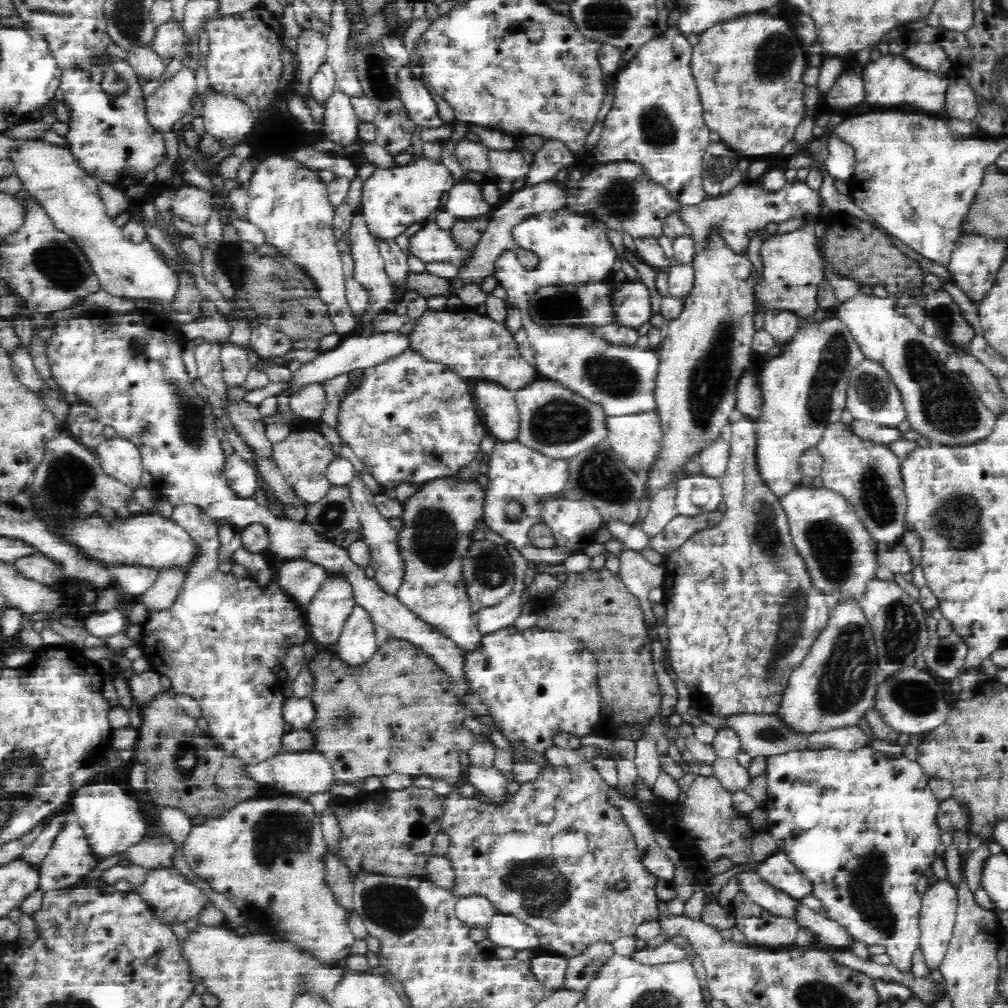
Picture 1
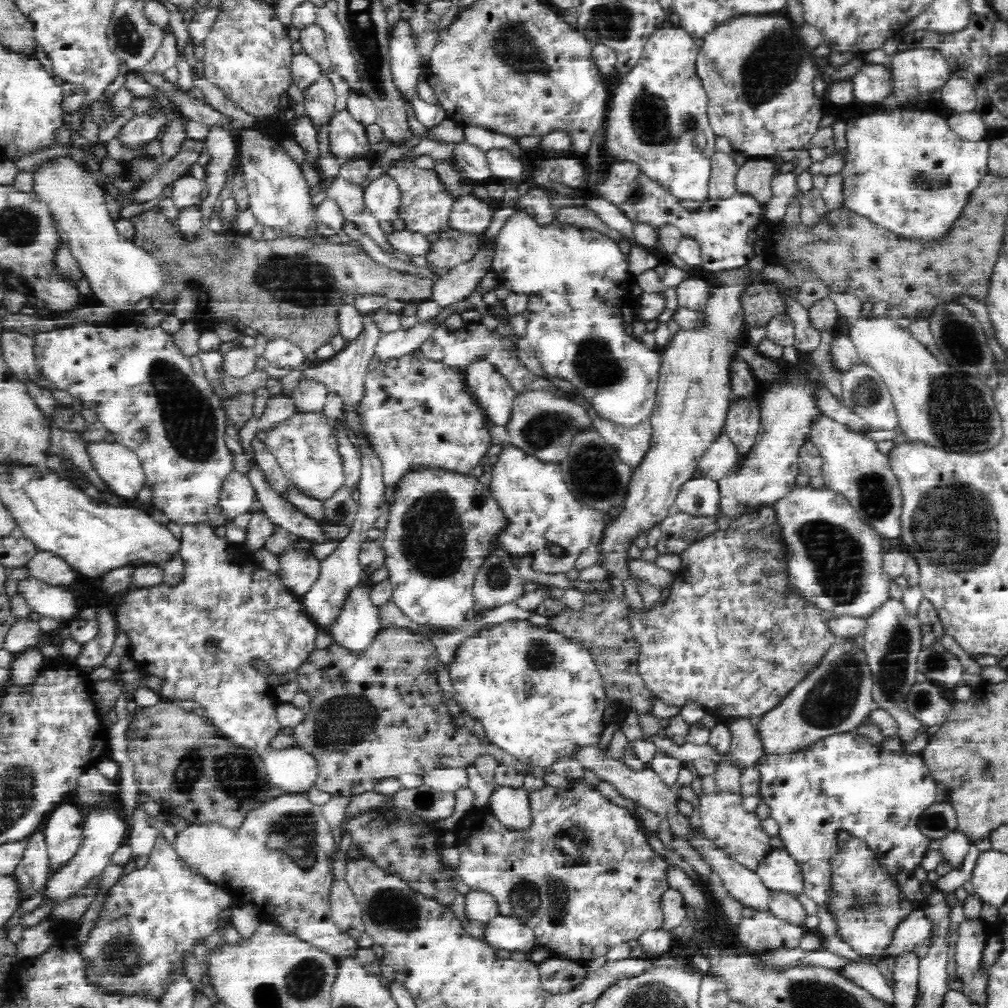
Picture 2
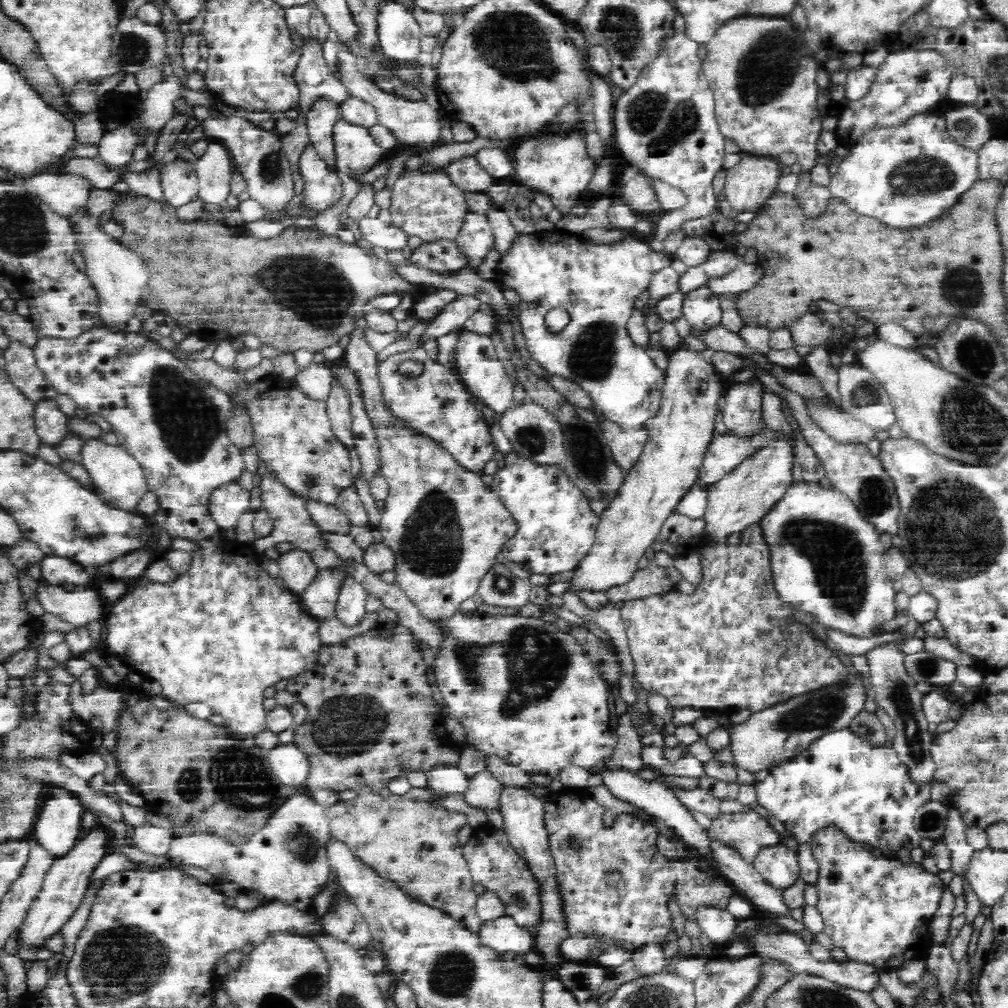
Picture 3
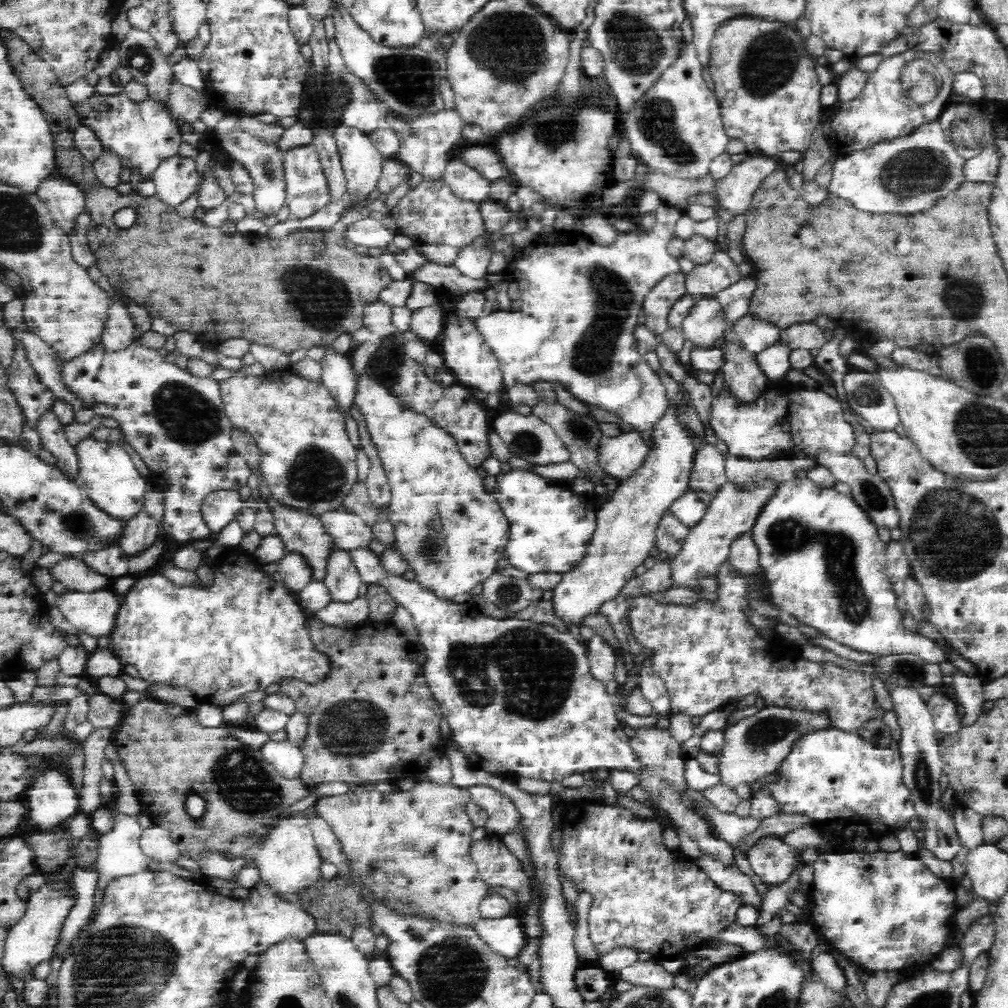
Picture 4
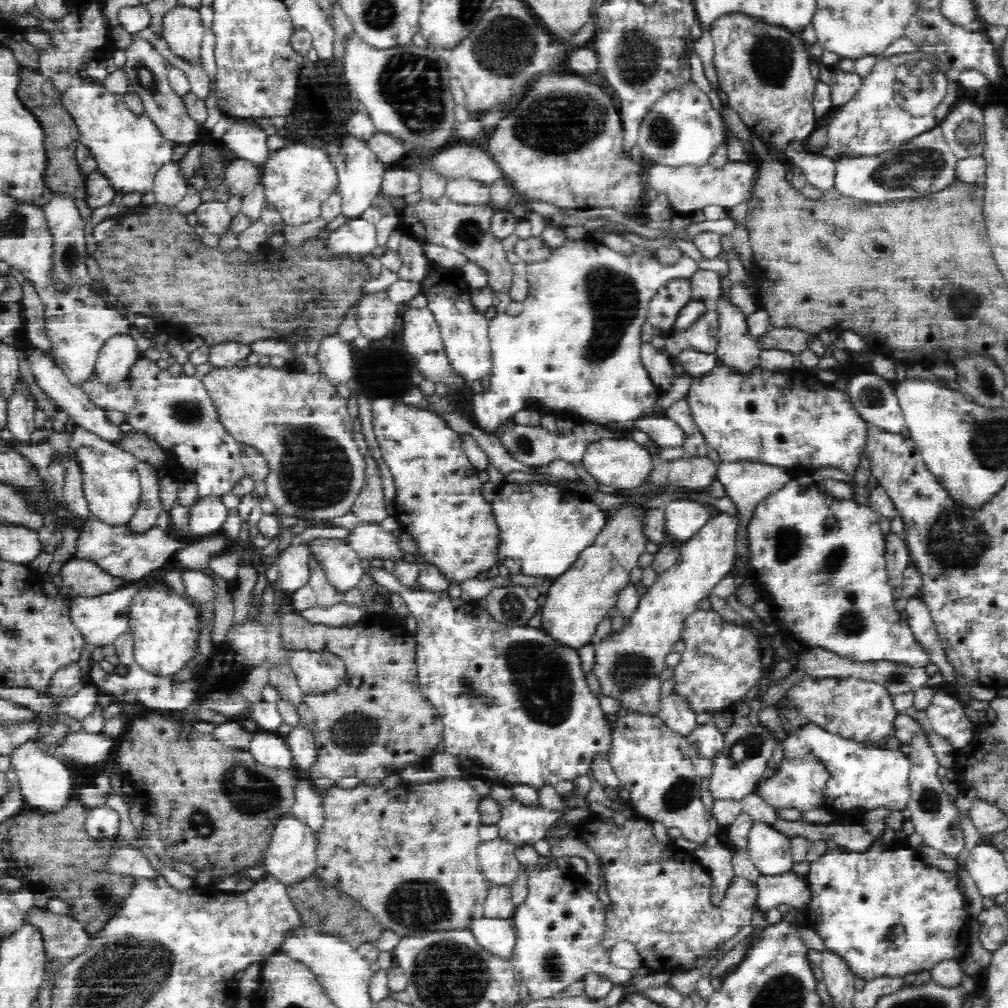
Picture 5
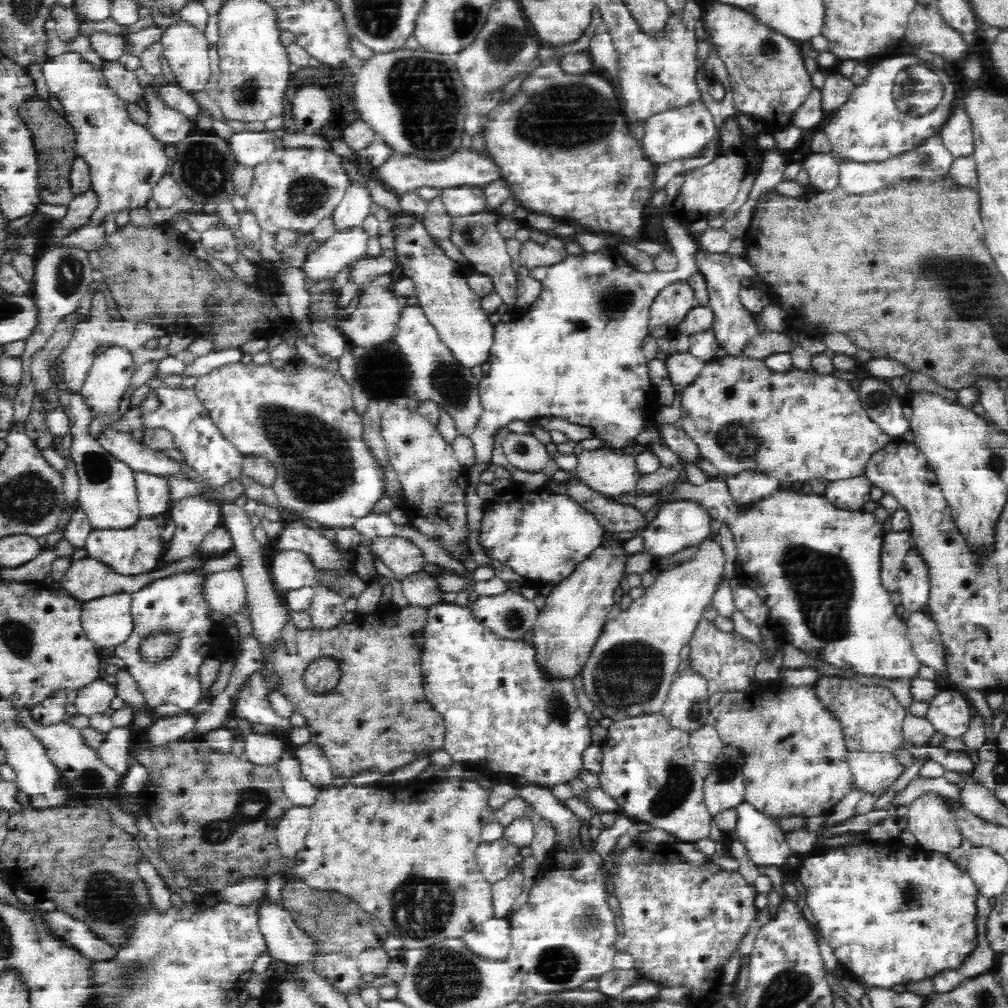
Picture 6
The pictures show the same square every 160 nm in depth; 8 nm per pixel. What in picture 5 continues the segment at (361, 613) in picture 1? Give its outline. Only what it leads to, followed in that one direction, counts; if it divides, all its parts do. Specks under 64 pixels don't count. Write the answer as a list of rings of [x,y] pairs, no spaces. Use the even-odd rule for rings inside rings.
[[[322,538],[312,540],[312,553],[323,568],[332,588],[341,596],[356,588],[365,574],[362,559],[342,538]]]

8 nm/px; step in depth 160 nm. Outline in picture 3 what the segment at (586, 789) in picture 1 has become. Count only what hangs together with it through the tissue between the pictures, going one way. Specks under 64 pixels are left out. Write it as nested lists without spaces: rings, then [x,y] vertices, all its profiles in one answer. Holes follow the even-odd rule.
[[[562,788],[550,791],[550,798],[544,801],[545,829],[548,839],[548,850],[556,868],[556,888],[561,900],[561,918],[567,936],[583,934],[589,938],[594,947],[588,954],[588,963],[594,963],[603,952],[600,951],[604,938],[626,940],[639,946],[648,943],[660,943],[672,926],[668,902],[678,894],[680,911],[688,917],[694,917],[698,905],[712,905],[725,908],[736,891],[725,879],[717,877],[714,871],[702,872],[692,862],[673,860],[665,857],[656,847],[657,829],[652,822],[635,814],[620,814],[610,827],[604,826],[604,806],[589,797],[581,789]],[[486,822],[473,829],[472,838],[462,847],[463,857],[472,876],[472,883],[474,885],[482,884],[484,890],[497,894],[498,898],[503,902],[504,915],[511,916],[516,921],[516,924],[519,924],[522,928],[536,931],[543,920],[543,888],[539,878],[531,872],[528,861],[523,856],[520,856],[520,853],[509,843],[507,834],[503,829]]]

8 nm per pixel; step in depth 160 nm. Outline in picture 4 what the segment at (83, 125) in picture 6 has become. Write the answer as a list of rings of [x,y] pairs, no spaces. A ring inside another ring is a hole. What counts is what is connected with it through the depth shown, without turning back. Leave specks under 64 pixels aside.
[[[94,92],[90,100],[74,108],[79,112],[80,122],[94,129],[104,150],[118,153],[122,157],[122,168],[138,170],[142,178],[152,176],[163,160],[178,155],[178,147],[183,142],[180,127],[171,117],[167,104],[150,95],[140,102],[134,102],[124,92],[110,96],[100,96]]]

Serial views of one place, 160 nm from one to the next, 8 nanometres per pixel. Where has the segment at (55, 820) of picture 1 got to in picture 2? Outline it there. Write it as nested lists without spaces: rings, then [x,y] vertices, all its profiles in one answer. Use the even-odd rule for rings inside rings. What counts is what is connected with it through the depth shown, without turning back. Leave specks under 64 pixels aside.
[[[40,829],[28,838],[28,846],[14,874],[23,885],[23,898],[36,894],[42,886],[46,885],[48,857],[44,830]]]

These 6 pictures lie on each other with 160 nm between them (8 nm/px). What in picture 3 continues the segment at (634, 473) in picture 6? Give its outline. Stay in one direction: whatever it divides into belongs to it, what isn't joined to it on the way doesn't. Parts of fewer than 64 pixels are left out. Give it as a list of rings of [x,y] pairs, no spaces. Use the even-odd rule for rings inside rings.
[[[609,420],[600,421],[597,425],[600,427],[607,445],[611,448],[616,464],[624,471],[629,471],[644,450],[648,436],[646,428],[624,431],[620,425]]]

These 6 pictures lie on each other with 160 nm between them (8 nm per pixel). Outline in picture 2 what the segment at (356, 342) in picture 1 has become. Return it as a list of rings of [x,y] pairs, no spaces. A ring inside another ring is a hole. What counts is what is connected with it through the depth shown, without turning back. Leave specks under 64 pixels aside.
[[[432,322],[416,323],[408,330],[396,330],[392,333],[384,333],[376,343],[373,356],[380,362],[390,361],[390,358],[404,356],[421,348],[422,342],[428,340],[433,328],[437,324]]]

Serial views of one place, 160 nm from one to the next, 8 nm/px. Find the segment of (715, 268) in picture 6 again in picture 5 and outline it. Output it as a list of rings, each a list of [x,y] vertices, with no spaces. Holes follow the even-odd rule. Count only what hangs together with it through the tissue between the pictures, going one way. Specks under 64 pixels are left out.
[[[730,288],[723,289],[722,300],[717,309],[720,316],[720,331],[715,350],[721,366],[733,370],[738,376],[752,375],[759,366],[759,345],[748,335],[746,316],[730,302]]]

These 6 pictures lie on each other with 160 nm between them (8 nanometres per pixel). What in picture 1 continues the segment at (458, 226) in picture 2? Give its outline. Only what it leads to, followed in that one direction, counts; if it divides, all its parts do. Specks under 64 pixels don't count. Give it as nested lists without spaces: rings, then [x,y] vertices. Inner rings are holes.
[[[462,171],[462,176],[455,179],[444,205],[444,210],[456,219],[473,219],[494,209],[486,204],[481,185],[468,178],[466,174],[468,172]]]

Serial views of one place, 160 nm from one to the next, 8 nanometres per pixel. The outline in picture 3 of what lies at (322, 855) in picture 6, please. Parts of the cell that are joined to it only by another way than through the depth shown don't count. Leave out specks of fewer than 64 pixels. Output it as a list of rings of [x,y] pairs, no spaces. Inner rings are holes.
[[[370,786],[363,793],[348,801],[338,801],[326,808],[325,816],[330,823],[334,839],[346,843],[354,856],[364,861],[368,867],[379,873],[385,880],[396,882],[412,898],[420,903],[432,905],[447,913],[470,932],[478,933],[482,921],[475,909],[477,893],[468,865],[463,857],[463,847],[459,843],[459,830],[469,822],[466,814],[444,811],[430,801],[430,788],[411,788],[403,796],[391,795],[387,798],[380,794],[380,788]]]

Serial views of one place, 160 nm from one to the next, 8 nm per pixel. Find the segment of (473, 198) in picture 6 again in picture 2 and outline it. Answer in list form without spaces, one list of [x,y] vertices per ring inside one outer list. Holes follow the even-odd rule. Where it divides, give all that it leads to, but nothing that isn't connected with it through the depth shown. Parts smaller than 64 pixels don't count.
[[[468,141],[456,143],[452,157],[462,168],[461,175],[468,178],[469,182],[486,184],[492,181],[486,152],[477,146],[468,143]]]

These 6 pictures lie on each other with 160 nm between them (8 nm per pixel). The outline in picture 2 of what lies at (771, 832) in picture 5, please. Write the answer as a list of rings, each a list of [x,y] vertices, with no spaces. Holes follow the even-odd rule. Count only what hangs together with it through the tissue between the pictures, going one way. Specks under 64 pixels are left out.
[[[784,848],[771,849],[760,861],[756,872],[764,885],[774,893],[786,893],[797,897],[804,891],[800,867]]]

